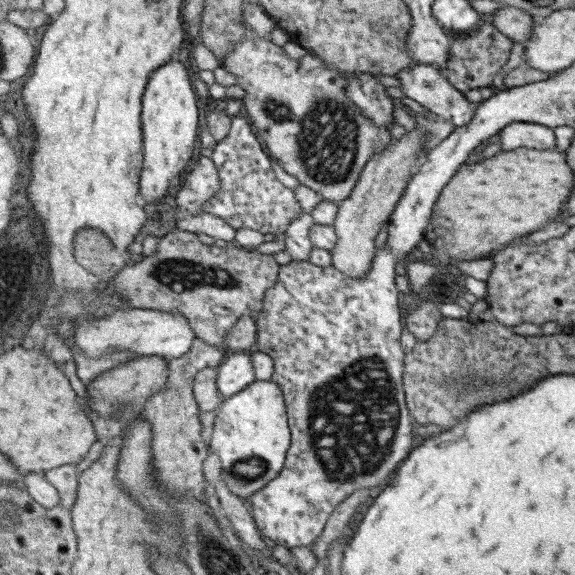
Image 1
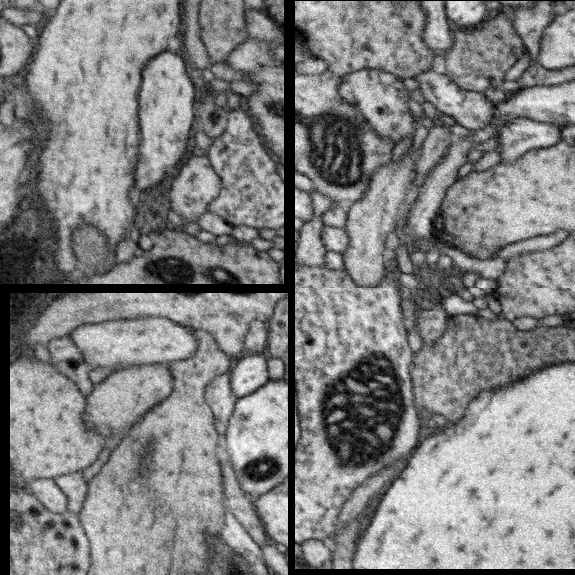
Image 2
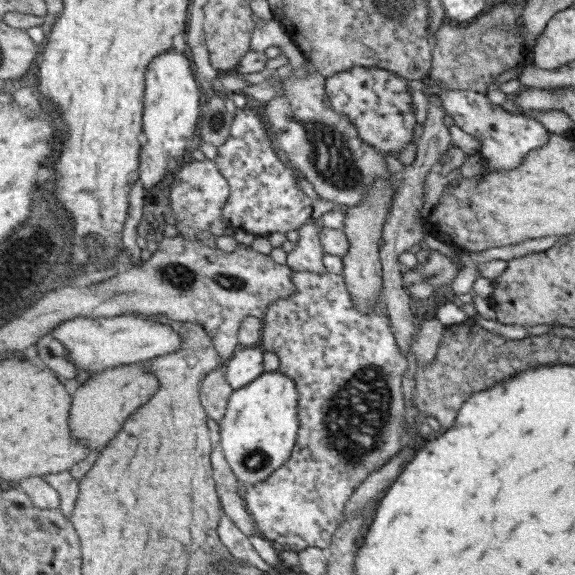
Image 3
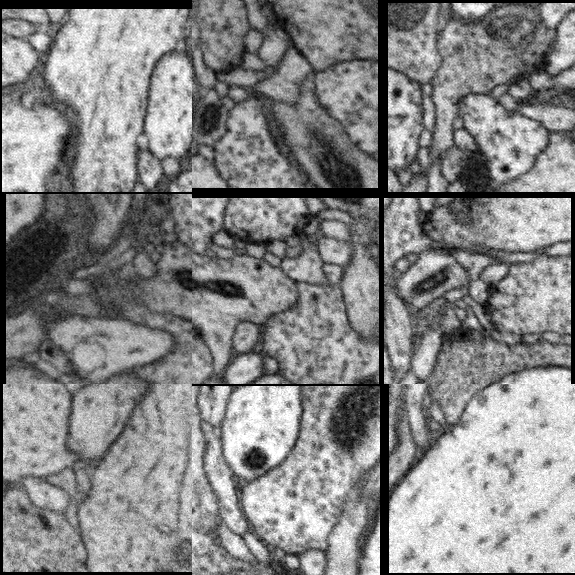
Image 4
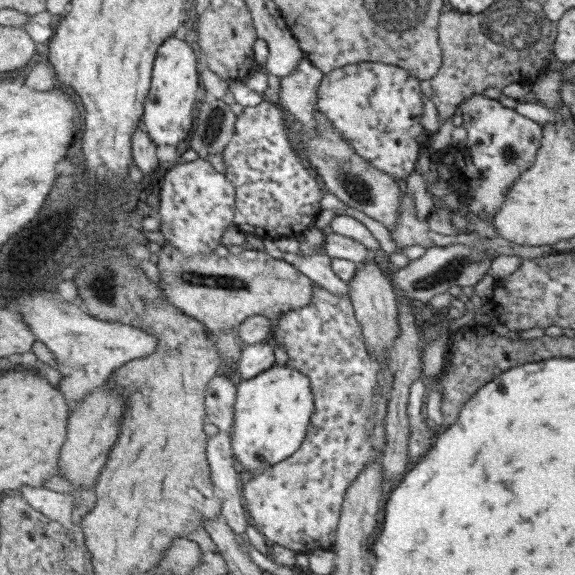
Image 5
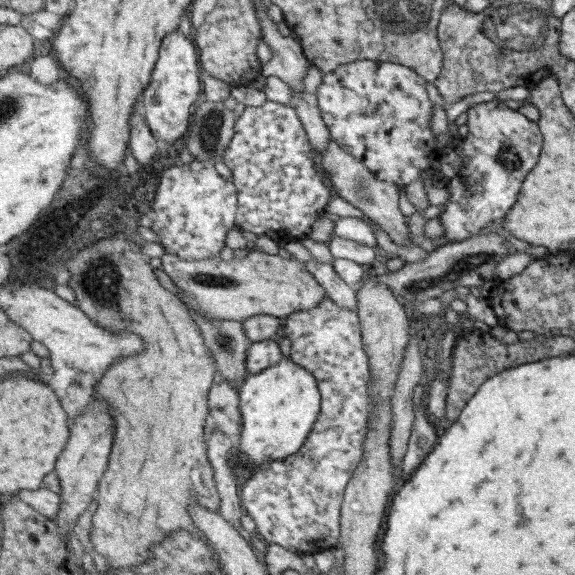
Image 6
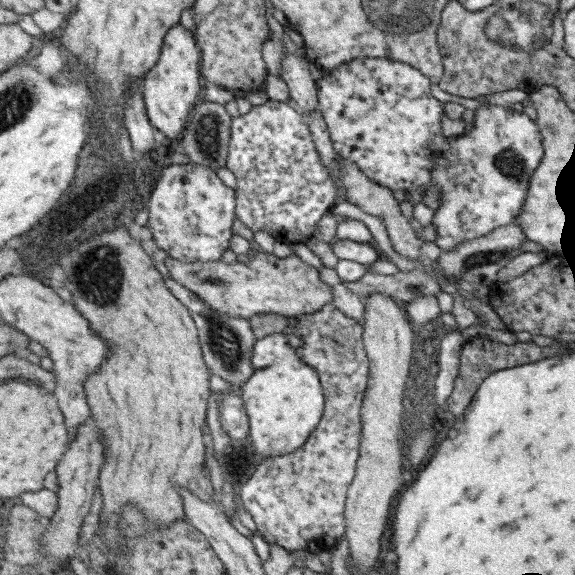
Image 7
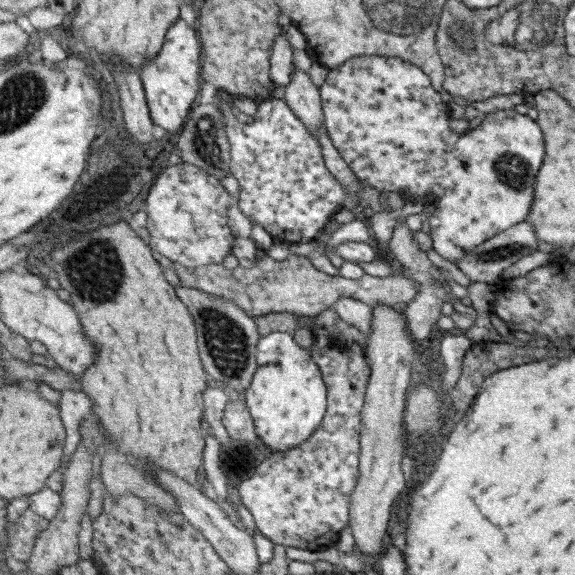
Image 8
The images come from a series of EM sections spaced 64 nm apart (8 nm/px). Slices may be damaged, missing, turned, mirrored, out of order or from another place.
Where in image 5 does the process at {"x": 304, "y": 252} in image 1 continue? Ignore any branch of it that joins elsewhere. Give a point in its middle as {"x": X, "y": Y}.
{"x": 318, "y": 266}

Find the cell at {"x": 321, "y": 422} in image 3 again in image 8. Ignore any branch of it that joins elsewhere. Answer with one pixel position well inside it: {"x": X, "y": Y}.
{"x": 302, "y": 499}

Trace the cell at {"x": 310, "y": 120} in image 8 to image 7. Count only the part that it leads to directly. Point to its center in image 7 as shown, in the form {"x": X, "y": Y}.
{"x": 295, "y": 70}

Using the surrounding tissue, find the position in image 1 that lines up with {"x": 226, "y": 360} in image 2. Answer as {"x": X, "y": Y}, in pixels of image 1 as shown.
{"x": 216, "y": 355}

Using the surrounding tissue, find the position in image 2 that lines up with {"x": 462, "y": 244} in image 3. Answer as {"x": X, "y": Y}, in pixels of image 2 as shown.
{"x": 469, "y": 244}

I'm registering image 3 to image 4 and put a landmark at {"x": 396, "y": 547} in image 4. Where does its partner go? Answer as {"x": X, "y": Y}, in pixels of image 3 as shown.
{"x": 391, "y": 549}

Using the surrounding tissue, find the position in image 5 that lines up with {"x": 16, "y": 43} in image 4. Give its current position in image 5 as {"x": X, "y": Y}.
{"x": 14, "y": 34}

